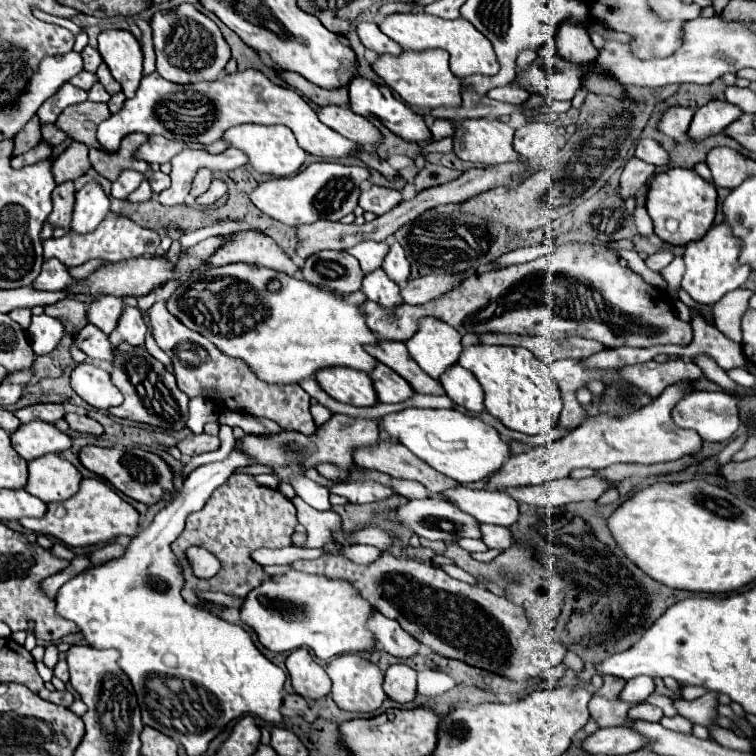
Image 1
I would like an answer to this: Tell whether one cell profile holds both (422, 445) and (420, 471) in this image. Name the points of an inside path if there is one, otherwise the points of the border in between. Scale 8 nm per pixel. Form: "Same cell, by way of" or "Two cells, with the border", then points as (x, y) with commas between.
Two cells, with the border (392, 440), (401, 442), (410, 452), (413, 452), (418, 458), (426, 462), (428, 466), (437, 470), (440, 474), (456, 480), (462, 486)

